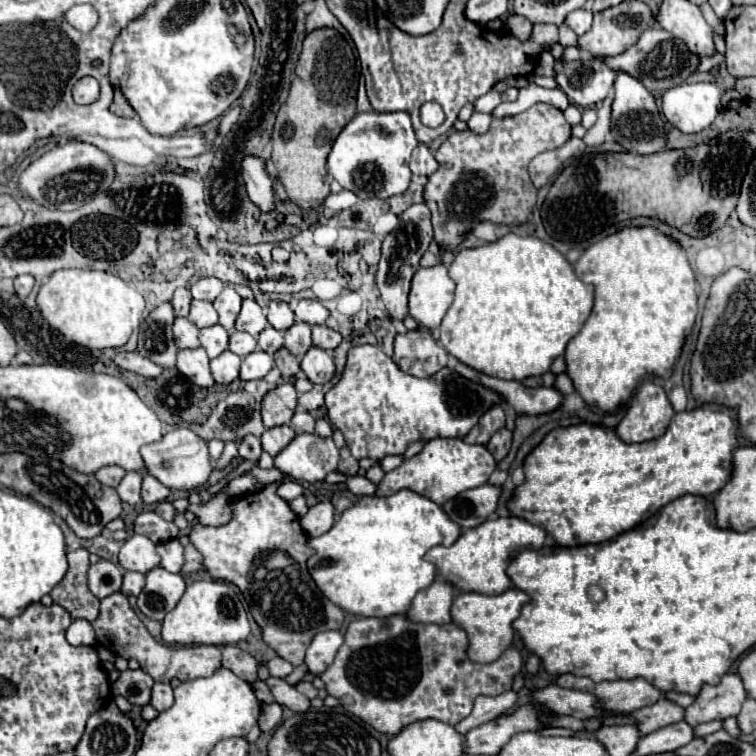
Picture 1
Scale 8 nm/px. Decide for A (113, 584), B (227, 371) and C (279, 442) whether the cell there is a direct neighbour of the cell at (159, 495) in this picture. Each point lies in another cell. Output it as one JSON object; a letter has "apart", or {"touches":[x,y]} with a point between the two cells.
{"A":"apart","B":"apart","C":"apart"}

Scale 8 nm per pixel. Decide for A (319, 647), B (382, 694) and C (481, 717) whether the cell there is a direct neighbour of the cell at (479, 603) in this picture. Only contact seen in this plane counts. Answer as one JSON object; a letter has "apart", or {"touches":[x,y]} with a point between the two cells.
{"A":"apart","B":{"touches":[467,645]},"C":"apart"}

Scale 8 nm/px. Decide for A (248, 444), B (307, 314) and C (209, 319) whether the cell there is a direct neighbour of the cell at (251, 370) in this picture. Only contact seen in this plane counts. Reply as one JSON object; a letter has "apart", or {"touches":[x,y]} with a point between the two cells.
{"A":"apart","B":"apart","C":"apart"}

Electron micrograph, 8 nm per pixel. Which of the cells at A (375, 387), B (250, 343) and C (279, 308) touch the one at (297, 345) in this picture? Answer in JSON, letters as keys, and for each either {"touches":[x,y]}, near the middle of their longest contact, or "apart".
{"A":"apart","B":"apart","C":{"touches":[290,326]}}

